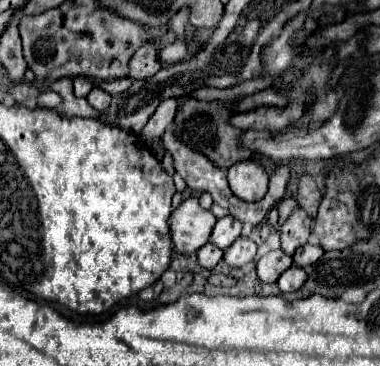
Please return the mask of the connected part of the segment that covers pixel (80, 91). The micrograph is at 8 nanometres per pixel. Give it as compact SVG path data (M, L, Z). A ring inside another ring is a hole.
M75 77L73 85L75 85L75 97L87 97L87 93L93 89L93 81L87 77Z

